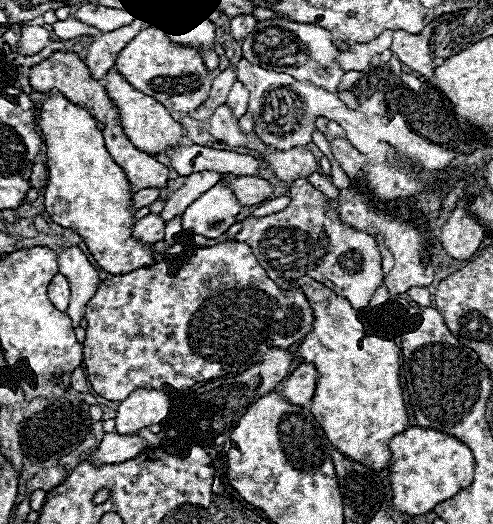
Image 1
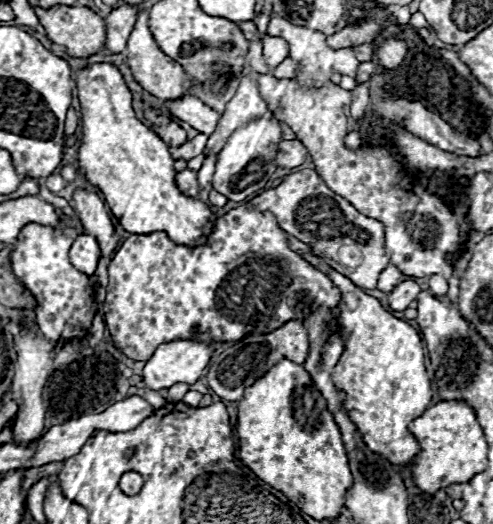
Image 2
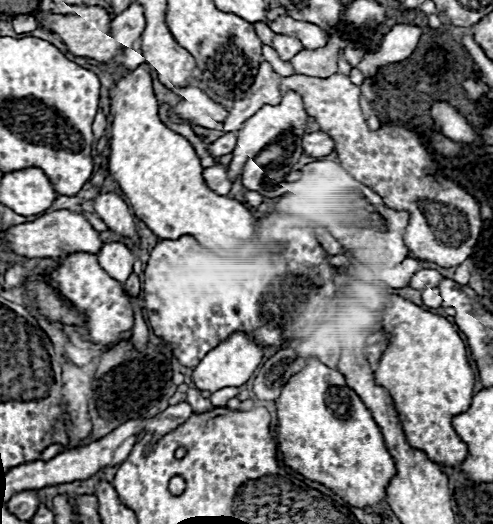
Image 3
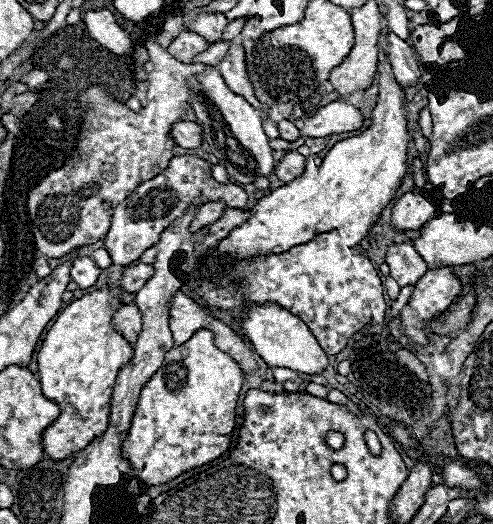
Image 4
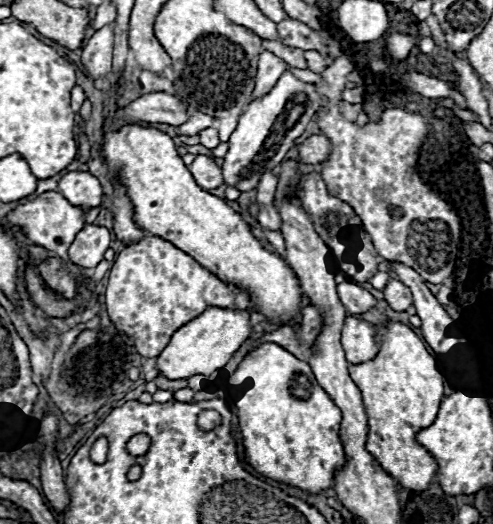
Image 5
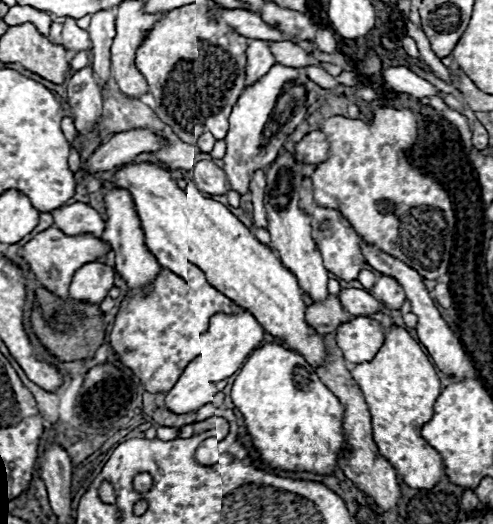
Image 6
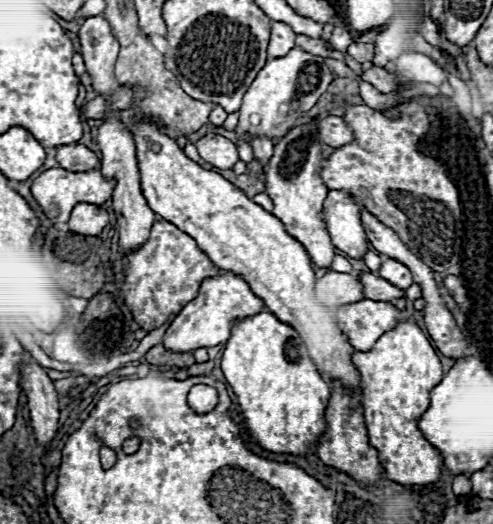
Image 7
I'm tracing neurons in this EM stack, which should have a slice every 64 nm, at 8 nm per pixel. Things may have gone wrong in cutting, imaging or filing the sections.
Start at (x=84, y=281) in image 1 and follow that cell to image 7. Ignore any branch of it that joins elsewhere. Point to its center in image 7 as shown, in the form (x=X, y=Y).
(x=74, y=158)

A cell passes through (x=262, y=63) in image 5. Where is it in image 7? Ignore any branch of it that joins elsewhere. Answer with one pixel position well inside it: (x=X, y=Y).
(x=282, y=39)

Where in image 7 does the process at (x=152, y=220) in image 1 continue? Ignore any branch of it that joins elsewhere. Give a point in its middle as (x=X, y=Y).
(x=223, y=154)

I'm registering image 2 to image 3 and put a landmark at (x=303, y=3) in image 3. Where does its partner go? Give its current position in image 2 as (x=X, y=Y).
(x=300, y=3)

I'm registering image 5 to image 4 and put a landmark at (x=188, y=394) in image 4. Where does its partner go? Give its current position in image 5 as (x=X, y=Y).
(x=287, y=409)

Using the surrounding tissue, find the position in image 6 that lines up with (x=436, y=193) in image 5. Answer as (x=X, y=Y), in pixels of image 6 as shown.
(x=428, y=182)

